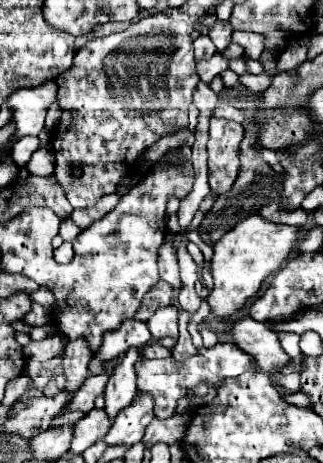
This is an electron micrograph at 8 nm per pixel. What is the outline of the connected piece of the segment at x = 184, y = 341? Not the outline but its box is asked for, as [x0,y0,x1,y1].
[172,311,197,361]

